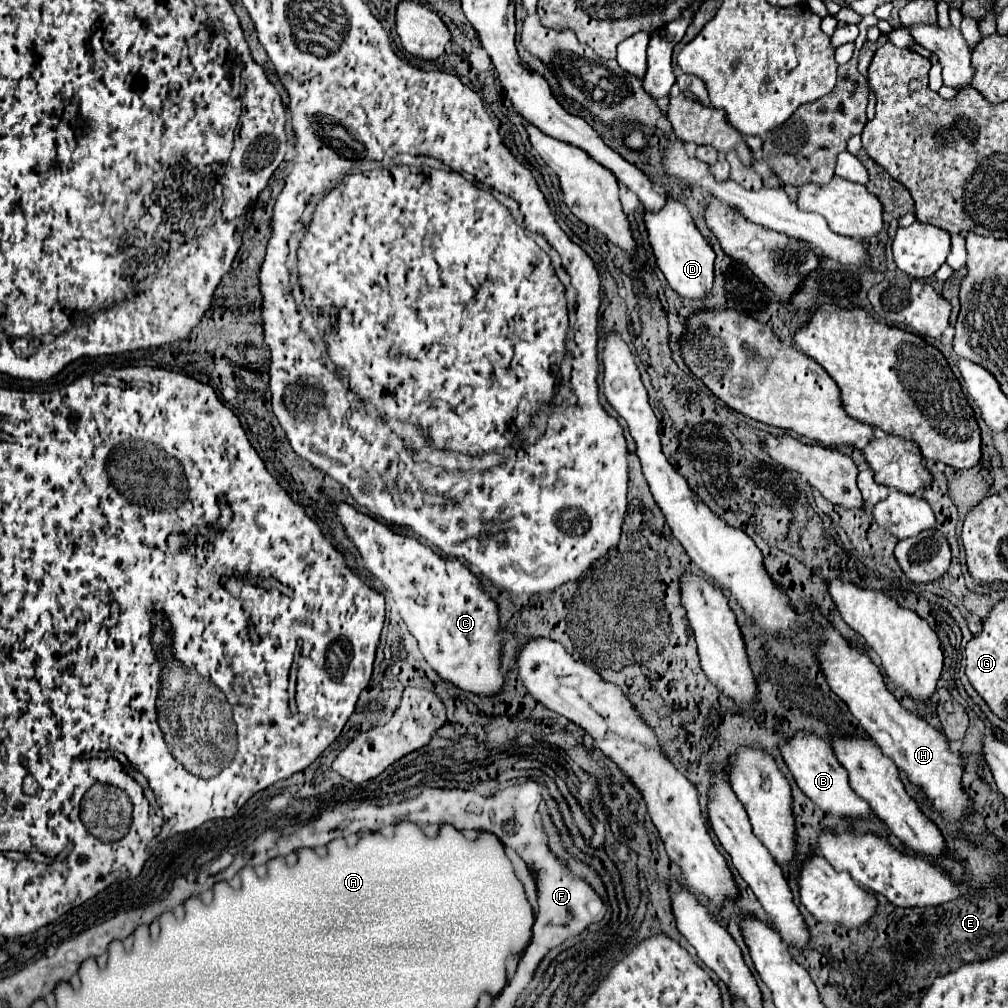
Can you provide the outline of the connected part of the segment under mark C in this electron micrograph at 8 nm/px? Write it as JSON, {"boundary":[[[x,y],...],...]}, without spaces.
{"boundary":[[[336,502],[336,518],[344,526],[346,536],[358,548],[364,566],[370,574],[380,580],[380,584],[392,594],[396,608],[406,622],[410,634],[418,640],[418,646],[426,658],[426,662],[444,678],[456,684],[462,690],[492,696],[502,690],[504,676],[500,674],[500,638],[498,638],[498,608],[496,602],[480,588],[478,578],[458,560],[440,558],[428,546],[420,544],[410,536],[402,536],[392,532],[382,522],[374,520],[368,514],[362,514],[348,506],[346,502]]]}

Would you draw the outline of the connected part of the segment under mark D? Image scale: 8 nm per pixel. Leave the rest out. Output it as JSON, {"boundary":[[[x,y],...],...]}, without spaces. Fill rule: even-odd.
{"boundary":[[[668,200],[660,212],[656,214],[646,212],[646,228],[648,228],[648,242],[656,256],[656,264],[666,276],[672,290],[682,298],[702,302],[714,286],[716,254],[708,244],[708,240],[700,234],[696,224],[692,222],[686,206],[676,200]]]}

